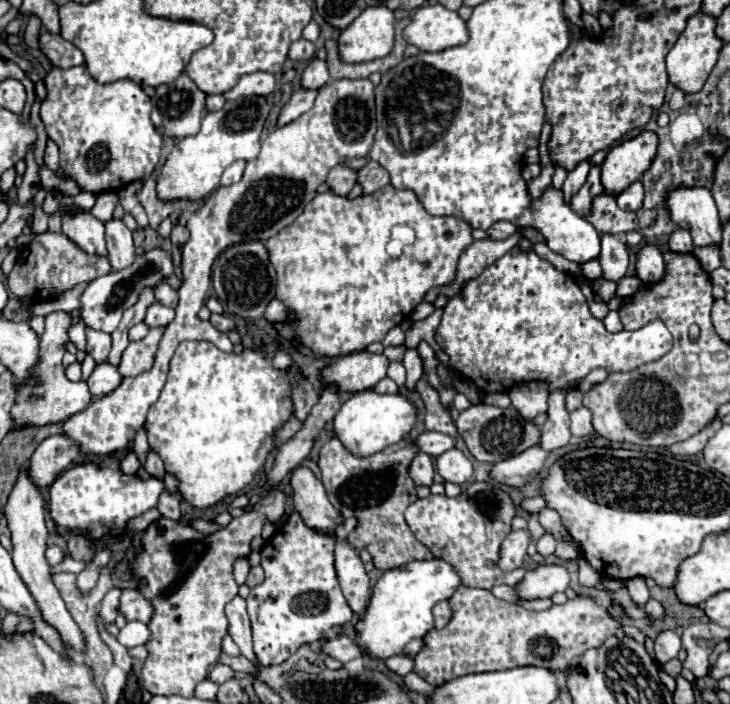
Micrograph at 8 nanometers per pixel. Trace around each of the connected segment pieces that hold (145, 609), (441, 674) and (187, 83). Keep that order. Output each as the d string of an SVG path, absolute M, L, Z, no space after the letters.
M125 588L121 590L121 598L119 598L119 614L123 614L129 622L139 620L147 624L153 616L153 608L151 602L139 590Z
M459 586L449 598L449 608L449 624L441 630L429 630L423 636L423 648L413 658L413 672L433 686L473 672L509 670L519 666L565 672L565 668L575 664L585 650L599 648L609 636L625 636L621 632L621 624L587 596L577 596L561 606L533 612L523 606L497 600L489 590Z
M181 74L171 84L159 86L151 102L151 120L163 136L183 138L199 132L205 114L205 92L187 74Z

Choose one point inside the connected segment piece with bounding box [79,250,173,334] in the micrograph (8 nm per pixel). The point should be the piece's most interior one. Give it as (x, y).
(102, 304)

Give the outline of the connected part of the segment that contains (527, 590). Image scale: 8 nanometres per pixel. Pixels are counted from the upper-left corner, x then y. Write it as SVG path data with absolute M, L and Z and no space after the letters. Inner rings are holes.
M537 566L529 570L519 584L515 584L515 594L519 600L551 598L555 592L565 592L569 586L569 572L563 566Z

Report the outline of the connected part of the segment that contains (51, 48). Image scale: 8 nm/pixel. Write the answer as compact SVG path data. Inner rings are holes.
M43 32L41 40L39 40L39 48L55 68L67 70L73 66L81 66L85 62L83 52L77 46L73 46L71 42L67 42L65 38L61 38L59 34Z

